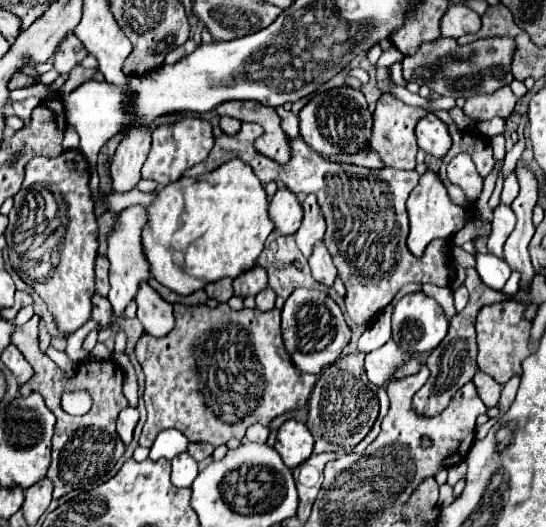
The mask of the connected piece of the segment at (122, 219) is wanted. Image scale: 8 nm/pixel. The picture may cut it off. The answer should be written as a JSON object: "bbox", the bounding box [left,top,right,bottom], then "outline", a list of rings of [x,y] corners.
{"bbox":[107,206,151,314],"outline":[[[129,206],[115,216],[115,228],[107,236],[107,258],[111,262],[111,268],[109,268],[111,290],[109,290],[107,298],[111,300],[115,314],[123,314],[123,310],[131,304],[131,300],[139,288],[139,282],[147,282],[151,278],[149,260],[145,256],[143,242],[141,242],[141,232],[145,228],[145,222],[147,222],[147,208]]]}

